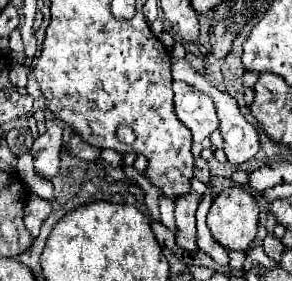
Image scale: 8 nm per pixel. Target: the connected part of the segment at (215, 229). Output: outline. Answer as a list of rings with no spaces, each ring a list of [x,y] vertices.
[[[223,188],[207,214],[207,226],[213,238],[231,250],[247,250],[257,236],[259,204],[245,188]]]

